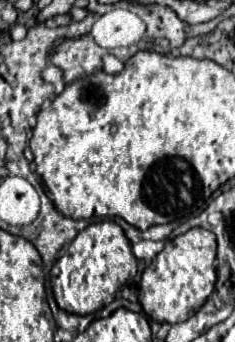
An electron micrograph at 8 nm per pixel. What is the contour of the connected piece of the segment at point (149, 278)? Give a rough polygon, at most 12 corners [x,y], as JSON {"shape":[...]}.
{"shape":[[215,234],[167,240],[143,270],[155,322],[191,318],[215,288]]}

